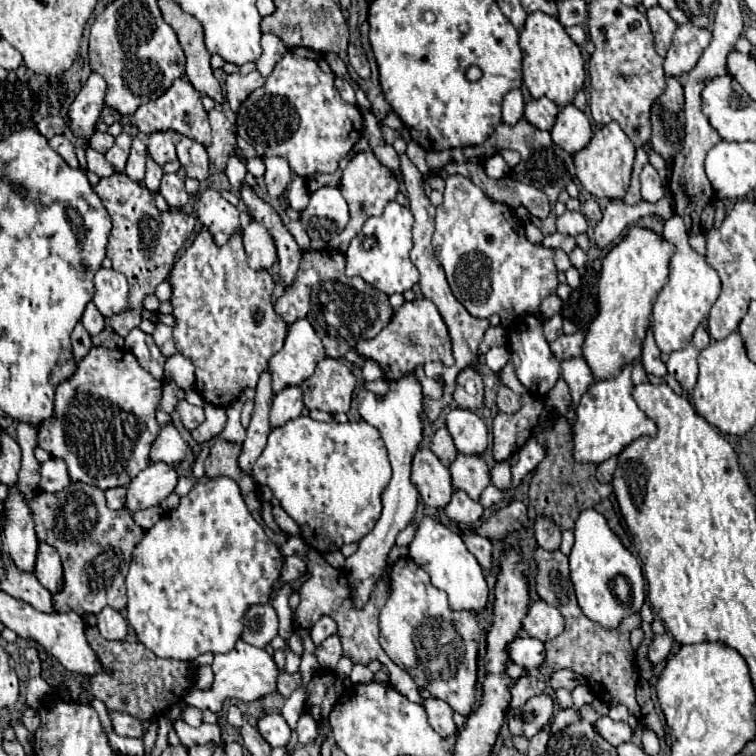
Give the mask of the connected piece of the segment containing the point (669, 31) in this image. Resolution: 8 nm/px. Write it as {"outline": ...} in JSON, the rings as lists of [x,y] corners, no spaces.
{"outline":[[[659,5],[647,9],[647,21],[649,21],[649,27],[651,27],[653,35],[655,35],[655,49],[657,49],[657,53],[659,53],[661,57],[665,57],[677,25],[675,25],[675,21],[667,15],[667,11],[663,11]]]}

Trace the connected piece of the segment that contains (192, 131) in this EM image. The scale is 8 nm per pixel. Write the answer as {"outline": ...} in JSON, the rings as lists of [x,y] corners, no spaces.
{"outline":[[[187,77],[177,79],[171,89],[167,93],[163,93],[157,101],[149,101],[147,105],[141,105],[133,115],[131,115],[131,125],[137,127],[141,133],[151,135],[155,131],[177,131],[181,135],[193,137],[197,141],[201,141],[203,145],[209,145],[209,137],[211,137],[211,127],[207,121],[207,111],[201,105],[201,93],[197,89],[193,89],[193,85],[189,85]]]}

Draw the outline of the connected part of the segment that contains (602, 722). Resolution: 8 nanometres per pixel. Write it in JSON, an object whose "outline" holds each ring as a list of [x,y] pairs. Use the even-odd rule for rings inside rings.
{"outline":[[[599,717],[595,723],[593,723],[593,727],[595,727],[595,731],[605,739],[605,741],[609,741],[611,745],[621,745],[621,743],[625,743],[625,741],[629,741],[631,739],[631,735],[633,735],[633,731],[631,731],[631,727],[627,725],[627,723],[623,723],[623,721],[613,721],[611,717]]]}

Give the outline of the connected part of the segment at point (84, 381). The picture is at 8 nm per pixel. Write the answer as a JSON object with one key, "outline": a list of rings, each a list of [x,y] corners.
{"outline":[[[93,347],[79,363],[75,375],[61,383],[55,391],[55,411],[49,421],[39,427],[39,447],[57,459],[63,459],[71,481],[81,481],[99,489],[129,485],[129,481],[149,465],[149,449],[159,433],[155,407],[161,401],[161,385],[137,365],[133,353],[121,349],[111,351]]]}

